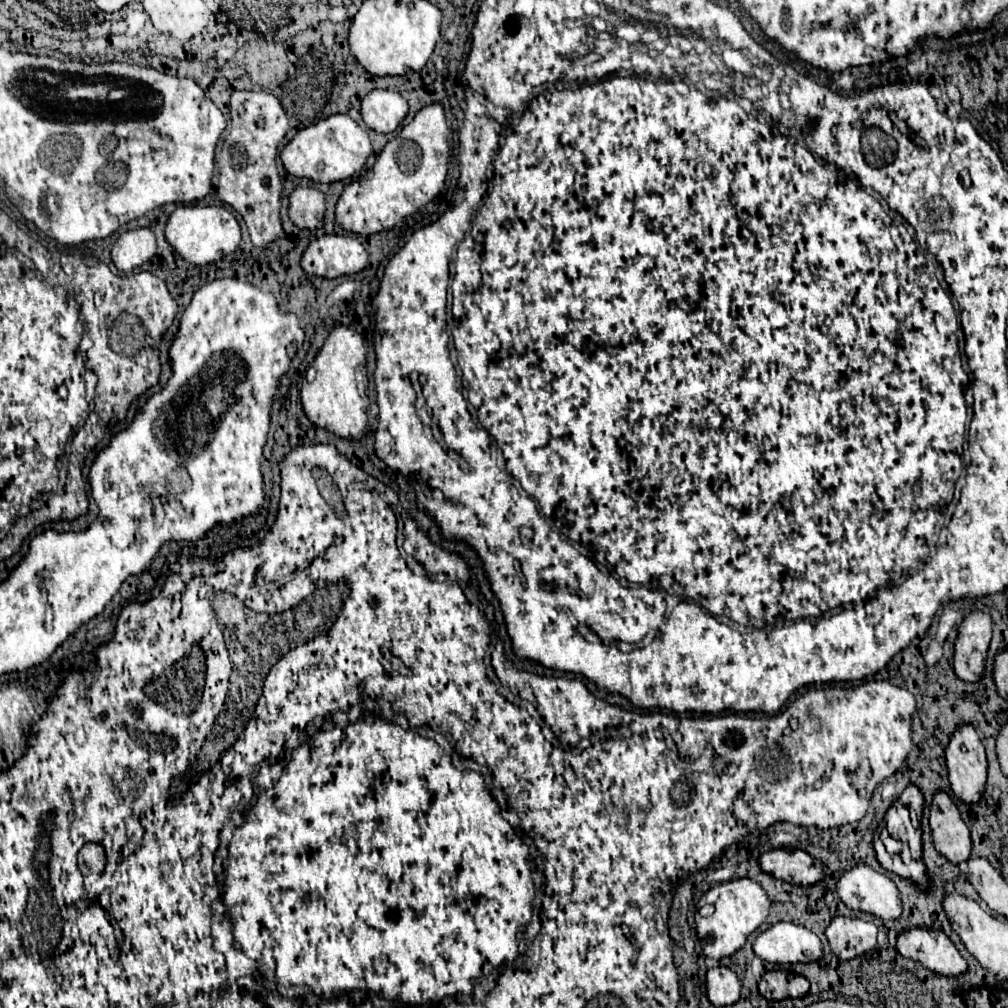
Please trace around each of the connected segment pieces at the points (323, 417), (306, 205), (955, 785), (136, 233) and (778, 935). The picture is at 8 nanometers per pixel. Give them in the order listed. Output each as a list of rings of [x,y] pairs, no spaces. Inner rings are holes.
[[[338,326],[326,338],[322,350],[314,360],[316,378],[312,384],[304,384],[300,390],[300,400],[308,420],[322,430],[346,440],[362,440],[368,430],[368,420],[364,412],[364,400],[356,390],[356,370],[366,366],[366,350],[360,334],[352,328]]]
[[[298,186],[290,194],[290,220],[298,228],[316,230],[326,212],[326,198],[318,188],[302,188]]]
[[[960,724],[946,748],[946,768],[956,798],[972,804],[980,800],[986,784],[984,744],[972,724]]]
[[[136,228],[112,244],[112,262],[120,272],[132,272],[156,254],[156,238],[150,228]]]
[[[776,922],[760,932],[754,942],[754,954],[766,962],[796,964],[822,958],[822,942],[808,928],[794,922]]]

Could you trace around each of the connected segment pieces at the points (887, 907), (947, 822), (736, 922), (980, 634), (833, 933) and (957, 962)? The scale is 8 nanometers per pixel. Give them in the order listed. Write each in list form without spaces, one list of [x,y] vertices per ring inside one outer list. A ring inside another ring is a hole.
[[[866,864],[848,868],[840,876],[836,892],[850,910],[870,912],[884,920],[896,920],[902,912],[894,882]]]
[[[944,790],[934,792],[930,806],[930,828],[934,838],[934,848],[946,856],[952,864],[962,864],[968,860],[972,850],[970,832],[960,818],[958,808]]]
[[[736,878],[710,888],[698,900],[696,912],[696,934],[702,944],[704,956],[720,960],[724,956],[738,952],[744,946],[746,938],[766,920],[768,908],[770,902],[766,892],[762,890],[760,884],[756,884],[750,878]]]
[[[974,610],[970,612],[964,622],[958,626],[958,638],[954,644],[954,672],[958,678],[966,682],[974,682],[978,676],[968,668],[968,656],[978,650],[986,654],[988,644],[992,638],[992,618],[988,612]]]
[[[836,916],[830,920],[830,924],[824,930],[832,952],[842,960],[854,958],[868,950],[874,950],[876,948],[876,932],[878,932],[878,928],[872,922],[854,918],[854,916]],[[850,938],[856,940],[852,950],[846,948]]]
[[[926,926],[902,930],[896,938],[896,950],[910,960],[920,962],[928,970],[944,976],[956,976],[966,970],[966,960],[960,956],[950,938]]]

